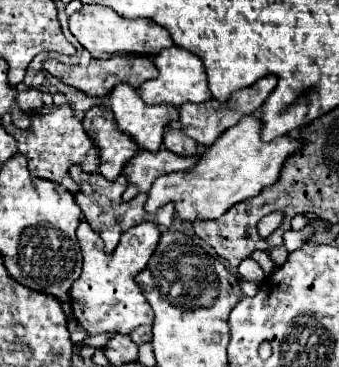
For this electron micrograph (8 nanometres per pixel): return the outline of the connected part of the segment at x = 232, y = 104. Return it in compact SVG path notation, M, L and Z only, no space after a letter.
M264 76L256 84L252 84L248 88L242 88L242 90L236 90L228 98L228 102L224 102L224 104L218 104L218 100L208 100L208 102L202 102L202 104L190 104L190 102L182 104L180 106L180 126L182 126L182 132L186 136L194 138L198 144L210 146L224 130L228 130L230 126L234 126L242 116L260 110L260 106L264 104L264 100L276 88L276 82L278 82L276 76Z

